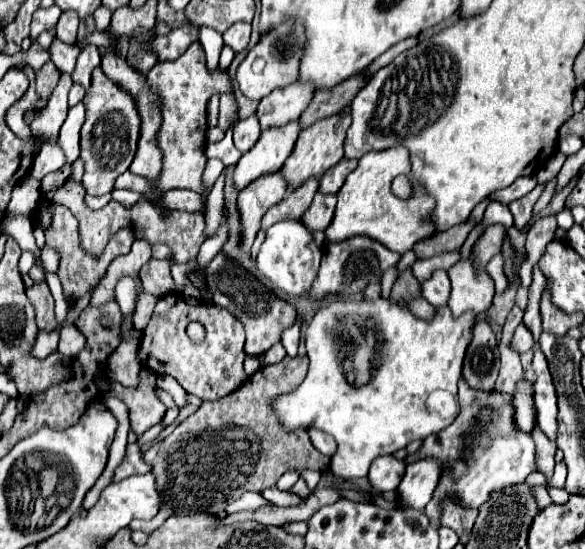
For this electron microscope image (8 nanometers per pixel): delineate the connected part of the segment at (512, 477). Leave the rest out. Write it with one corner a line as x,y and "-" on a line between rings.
463,377
458,382
458,401
460,403
460,413
454,419
452,425
448,425
446,429
438,431
436,435
430,435
424,439
422,449
416,455
408,455
406,463
418,461
420,457
436,457
444,463
444,473
440,477
440,483
436,487
434,499
426,505
424,513
428,517
432,517
432,521
440,519
440,509
438,503
440,499
454,495
458,501
464,503
464,507
480,507
492,491
502,491
504,487
512,487
516,483
522,483
530,473
538,471
536,469
536,447
534,447
534,439
530,435
520,435
514,431
512,427
512,403
510,403
510,395
506,393
484,393
484,391
474,391
472,387
466,383

